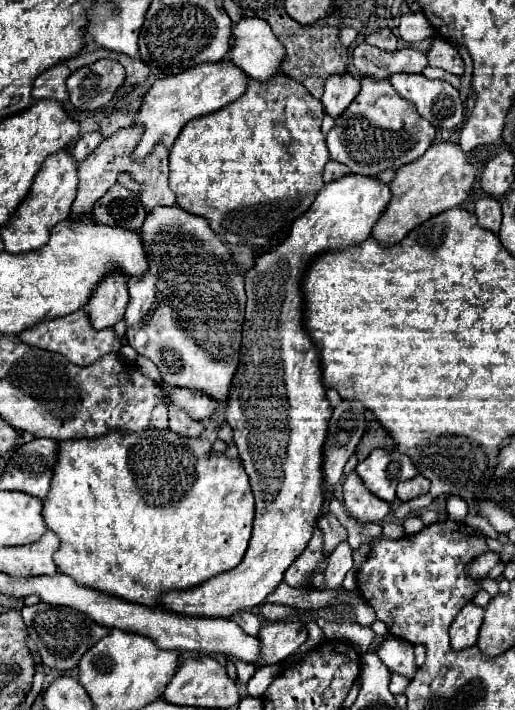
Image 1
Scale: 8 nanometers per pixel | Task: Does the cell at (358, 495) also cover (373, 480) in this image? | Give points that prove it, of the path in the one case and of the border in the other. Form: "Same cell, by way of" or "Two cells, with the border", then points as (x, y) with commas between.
Two cells, with the border (353, 473), (360, 477), (362, 484), (374, 496), (384, 500), (384, 502), (391, 503)

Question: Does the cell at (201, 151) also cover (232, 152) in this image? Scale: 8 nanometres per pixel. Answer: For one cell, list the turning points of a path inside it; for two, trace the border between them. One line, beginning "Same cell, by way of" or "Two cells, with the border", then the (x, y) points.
Same cell, by way of (216, 150)

